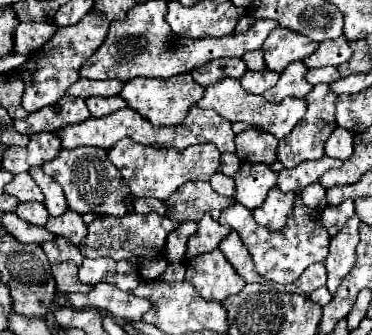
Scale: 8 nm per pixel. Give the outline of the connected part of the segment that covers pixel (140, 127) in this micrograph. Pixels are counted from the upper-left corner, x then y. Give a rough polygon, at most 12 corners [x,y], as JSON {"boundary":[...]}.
{"boundary":[[197,105],[175,127],[125,107],[59,131],[65,149],[119,139],[173,147],[235,153],[231,123]]}

